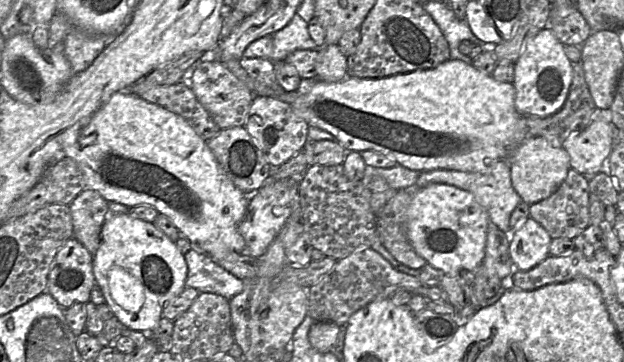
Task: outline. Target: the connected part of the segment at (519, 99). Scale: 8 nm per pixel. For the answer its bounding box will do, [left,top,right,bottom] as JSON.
[514,28,572,117]

